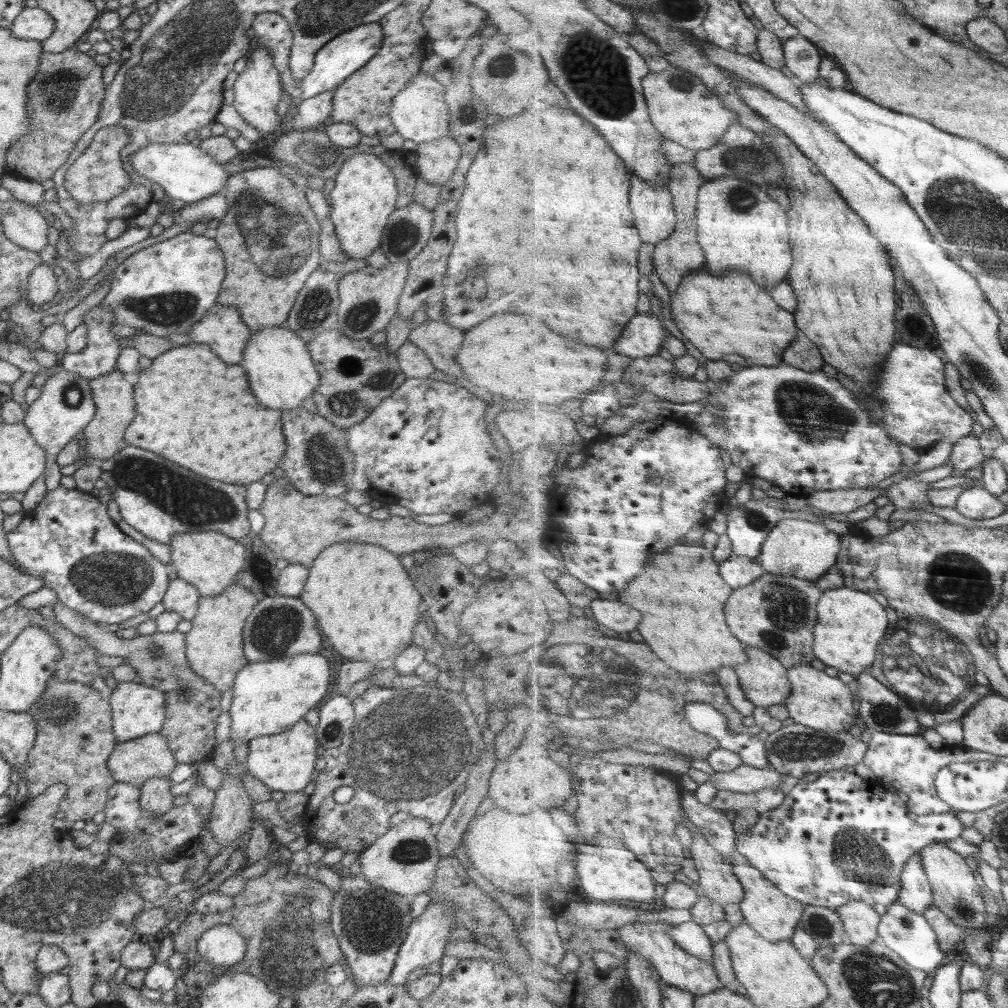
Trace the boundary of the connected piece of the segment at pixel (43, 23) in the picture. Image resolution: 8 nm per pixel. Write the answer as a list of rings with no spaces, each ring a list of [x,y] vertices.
[[[24,7],[14,19],[11,33],[24,40],[46,40],[55,29],[55,20],[40,7]]]

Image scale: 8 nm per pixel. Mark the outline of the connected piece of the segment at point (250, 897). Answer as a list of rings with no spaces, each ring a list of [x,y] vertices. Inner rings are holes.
[[[287,862],[270,864],[264,875],[248,879],[245,889],[234,898],[234,907],[216,913],[189,913],[180,924],[179,932],[174,935],[173,949],[183,954],[186,962],[182,972],[186,972],[188,964],[200,968],[204,972],[204,984],[216,976],[229,972],[245,972],[257,976],[278,996],[300,998],[300,988],[308,986],[316,978],[316,970],[328,968],[332,964],[342,964],[346,973],[352,973],[345,959],[339,942],[331,929],[330,917],[334,893],[320,881],[308,875],[298,873]],[[217,924],[228,924],[235,928],[246,940],[244,958],[232,967],[218,967],[210,964],[208,959],[198,956],[196,942],[202,933]],[[324,958],[324,962],[320,960]]]

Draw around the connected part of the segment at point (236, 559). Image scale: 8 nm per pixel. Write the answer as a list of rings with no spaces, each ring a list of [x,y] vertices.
[[[218,531],[183,532],[172,536],[169,545],[170,563],[176,568],[178,578],[193,584],[204,597],[219,595],[248,566],[246,545]]]

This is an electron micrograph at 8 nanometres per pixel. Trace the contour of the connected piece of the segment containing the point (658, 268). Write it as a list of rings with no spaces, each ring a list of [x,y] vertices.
[[[696,220],[679,221],[675,234],[656,245],[655,271],[670,290],[676,292],[682,280],[706,264],[706,252],[699,243],[699,226]]]

